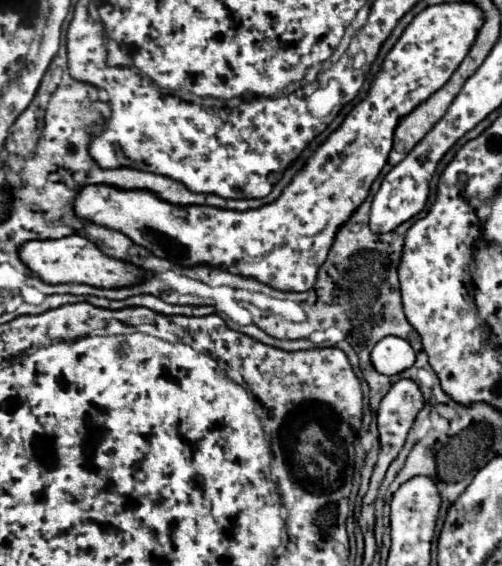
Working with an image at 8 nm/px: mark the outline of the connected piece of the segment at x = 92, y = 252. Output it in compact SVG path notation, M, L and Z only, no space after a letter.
M71 235L55 241L27 241L19 249L19 259L27 265L33 275L51 285L87 283L93 287L123 287L141 281L137 267L103 255L87 237L81 235Z

